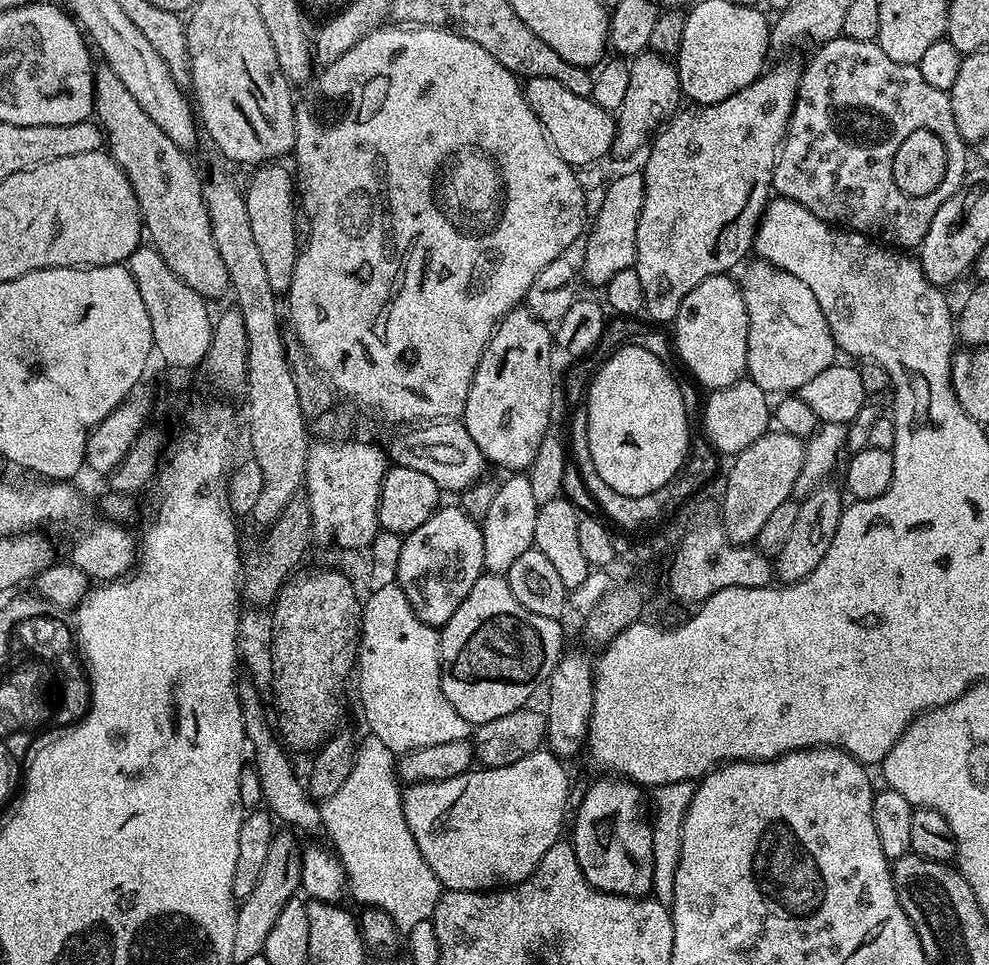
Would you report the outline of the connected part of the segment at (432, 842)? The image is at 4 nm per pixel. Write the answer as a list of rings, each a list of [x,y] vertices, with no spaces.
[[[541,750],[526,758],[518,758],[510,766],[477,767],[445,780],[421,780],[403,789],[402,799],[406,826],[414,834],[414,842],[426,858],[426,866],[434,870],[447,891],[486,892],[521,884],[535,870],[538,862],[561,839],[564,815],[568,812],[568,772],[559,756]]]

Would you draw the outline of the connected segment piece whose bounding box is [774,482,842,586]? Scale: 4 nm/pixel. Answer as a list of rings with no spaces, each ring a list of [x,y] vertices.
[[[832,482],[817,484],[799,501],[798,518],[795,519],[786,540],[774,552],[774,576],[781,585],[787,586],[806,578],[806,574],[810,574],[814,566],[822,562],[826,550],[830,550],[830,542],[834,542],[834,530],[838,530],[842,511],[841,489],[837,488],[832,485]]]

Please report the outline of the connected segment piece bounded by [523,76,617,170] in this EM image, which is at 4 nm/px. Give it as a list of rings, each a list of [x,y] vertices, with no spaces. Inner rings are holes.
[[[527,77],[523,85],[528,105],[536,109],[536,117],[552,144],[552,149],[568,164],[583,170],[587,164],[596,164],[604,155],[613,151],[617,117],[596,104],[592,96],[574,94],[554,78]]]

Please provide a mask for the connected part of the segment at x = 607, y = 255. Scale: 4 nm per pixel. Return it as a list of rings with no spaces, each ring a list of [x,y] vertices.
[[[641,173],[627,174],[616,179],[613,179],[610,186],[604,192],[604,197],[600,200],[600,209],[596,212],[596,221],[591,221],[590,227],[586,232],[586,239],[583,241],[584,244],[584,268],[582,264],[582,276],[589,280],[592,284],[600,284],[600,286],[606,286],[610,282],[610,278],[614,278],[614,274],[618,274],[618,270],[626,270],[627,268],[633,267],[636,263],[636,243],[638,242],[638,218],[642,214],[642,198],[644,197],[644,177]]]

